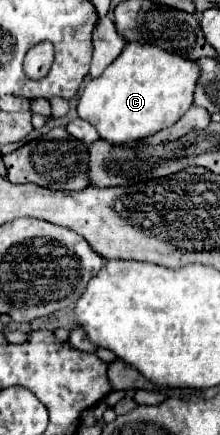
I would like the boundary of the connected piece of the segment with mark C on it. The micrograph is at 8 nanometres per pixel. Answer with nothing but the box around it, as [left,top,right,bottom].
[77,43,199,145]

